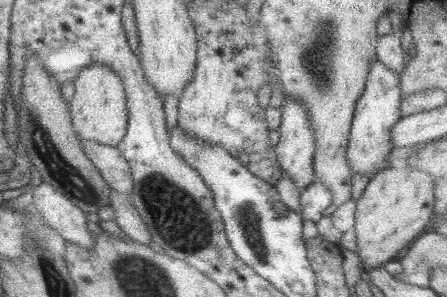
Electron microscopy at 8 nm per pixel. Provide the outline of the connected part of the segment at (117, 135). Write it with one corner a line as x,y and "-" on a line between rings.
92,63
85,66
74,80
75,93
70,100
72,125
80,140
117,147
127,134
128,110
122,79
111,66

